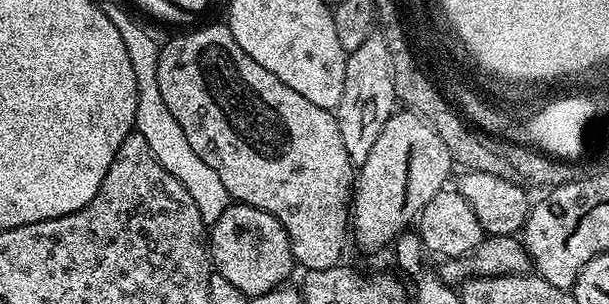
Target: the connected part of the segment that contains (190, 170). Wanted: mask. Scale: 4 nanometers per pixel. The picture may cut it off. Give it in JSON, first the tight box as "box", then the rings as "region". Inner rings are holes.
{"box":[113,17,231,227],"region":[[[113,17],[115,27],[119,27],[119,35],[123,39],[123,47],[127,47],[127,55],[131,55],[131,67],[135,67],[137,76],[137,110],[135,111],[135,132],[143,135],[147,139],[147,147],[151,147],[151,155],[159,159],[159,163],[183,187],[187,187],[189,194],[195,199],[199,207],[199,215],[205,220],[206,226],[211,227],[227,211],[231,204],[231,198],[227,187],[223,187],[223,179],[195,155],[195,150],[191,148],[191,143],[187,143],[187,135],[183,135],[183,127],[179,127],[179,119],[171,115],[163,95],[159,92],[159,79],[157,78],[157,68],[159,67],[159,55],[161,45],[156,41],[143,26],[137,21],[132,21],[129,17]]]}

